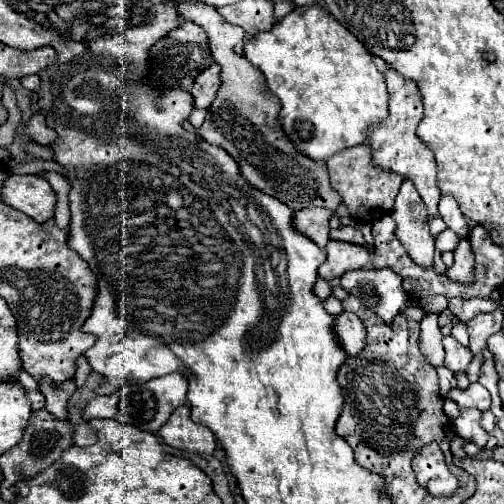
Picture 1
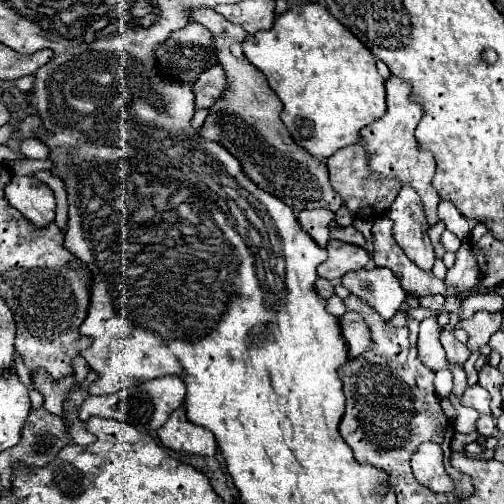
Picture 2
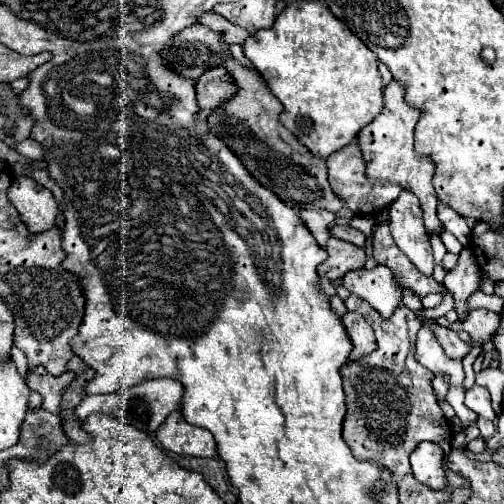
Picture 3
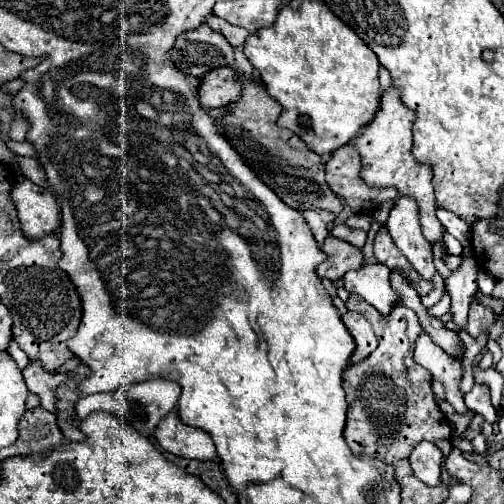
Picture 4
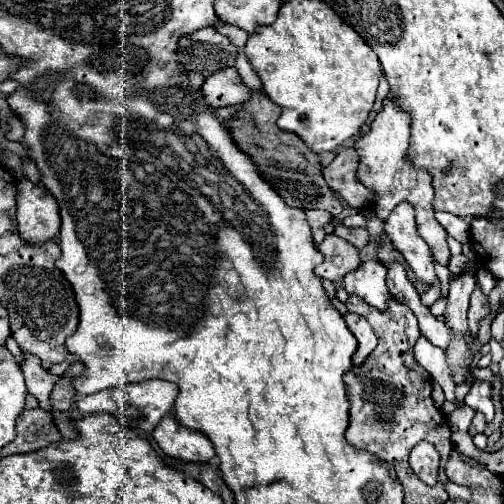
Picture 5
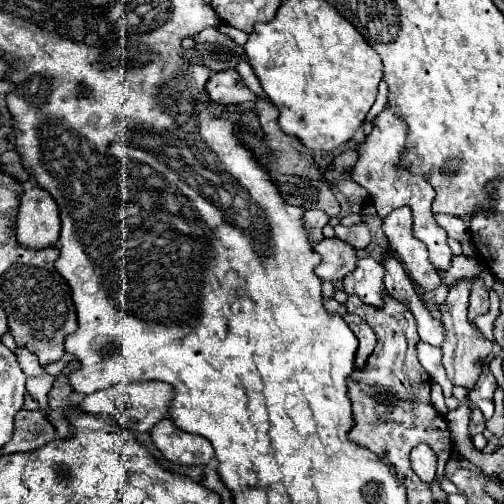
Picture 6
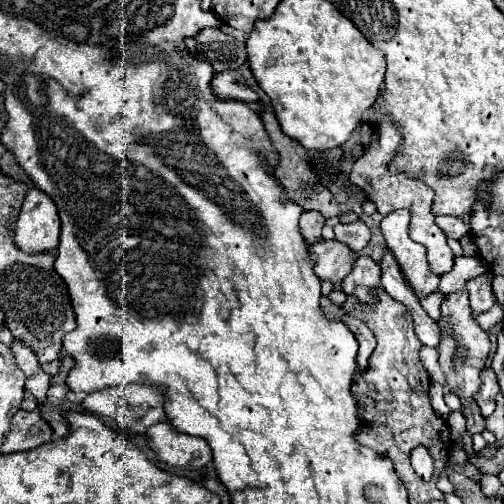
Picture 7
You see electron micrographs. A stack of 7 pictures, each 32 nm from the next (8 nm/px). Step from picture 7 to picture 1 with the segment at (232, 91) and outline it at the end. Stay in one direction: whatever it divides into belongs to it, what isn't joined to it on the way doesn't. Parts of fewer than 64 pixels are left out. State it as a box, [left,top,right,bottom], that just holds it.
[192,64,220,108]

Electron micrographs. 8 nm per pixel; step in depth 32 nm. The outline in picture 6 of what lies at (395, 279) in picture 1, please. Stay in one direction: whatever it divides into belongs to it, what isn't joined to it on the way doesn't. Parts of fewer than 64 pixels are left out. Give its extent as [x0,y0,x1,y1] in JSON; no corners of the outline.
[344,258,384,306]

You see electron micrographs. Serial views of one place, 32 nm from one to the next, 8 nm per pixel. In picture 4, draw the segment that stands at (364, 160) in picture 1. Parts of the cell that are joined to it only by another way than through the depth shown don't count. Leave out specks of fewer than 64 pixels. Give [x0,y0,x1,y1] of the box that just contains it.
[326,144,397,214]

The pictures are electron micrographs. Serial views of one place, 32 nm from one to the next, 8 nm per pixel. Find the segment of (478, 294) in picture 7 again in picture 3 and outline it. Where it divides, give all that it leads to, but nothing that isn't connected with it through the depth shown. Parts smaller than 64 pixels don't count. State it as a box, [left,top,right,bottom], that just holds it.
[436,308,500,344]

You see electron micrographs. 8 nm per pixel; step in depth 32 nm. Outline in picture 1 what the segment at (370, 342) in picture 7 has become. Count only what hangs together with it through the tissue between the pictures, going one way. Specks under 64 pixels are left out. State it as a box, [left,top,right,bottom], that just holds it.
[334,312,366,356]

